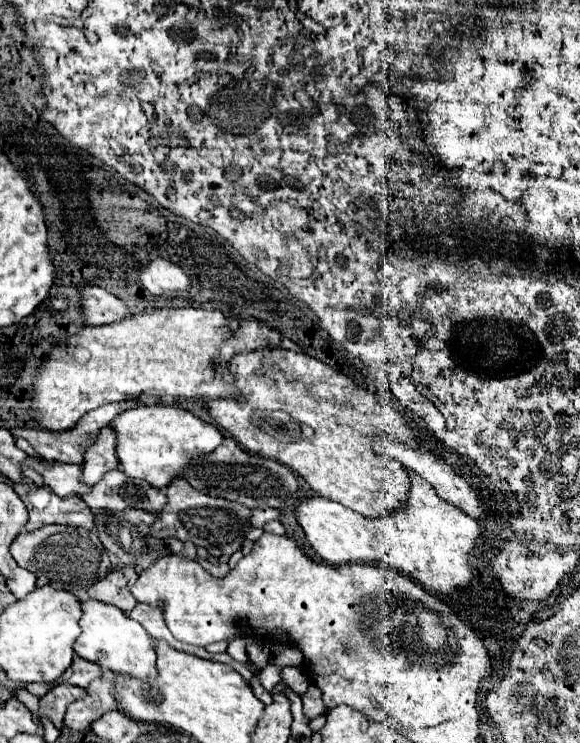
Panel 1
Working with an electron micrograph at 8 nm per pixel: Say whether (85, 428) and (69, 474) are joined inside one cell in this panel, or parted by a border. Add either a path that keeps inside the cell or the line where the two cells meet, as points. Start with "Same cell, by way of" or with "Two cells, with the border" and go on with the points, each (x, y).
Two cells, with the border (35, 454), (38, 454), (46, 462), (61, 461), (81, 466)

